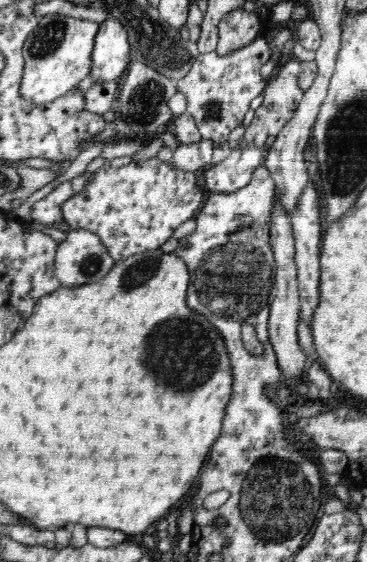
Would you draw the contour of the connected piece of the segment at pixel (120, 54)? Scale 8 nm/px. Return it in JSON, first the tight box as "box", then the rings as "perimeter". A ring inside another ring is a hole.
{"box":[89,18,131,83],"perimeter":[[[114,18],[99,23],[89,75],[96,83],[121,81],[131,61],[129,35]]]}

